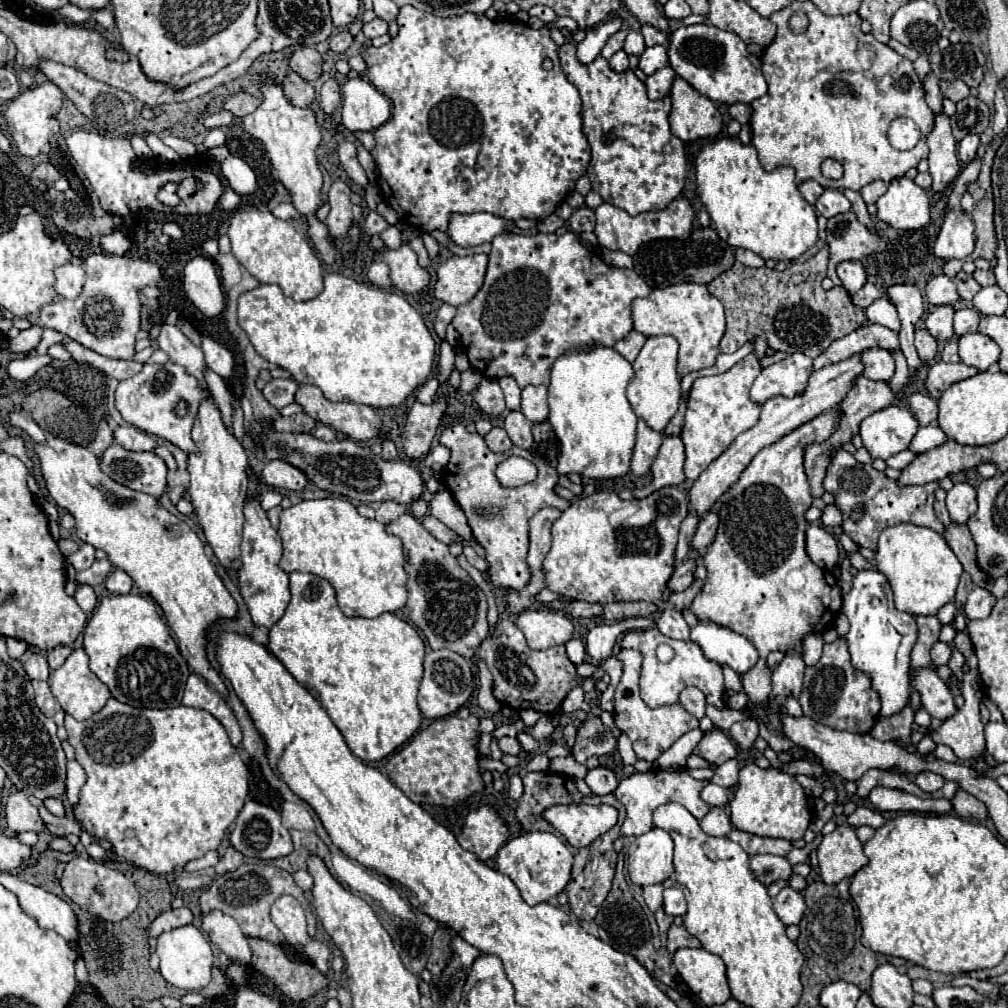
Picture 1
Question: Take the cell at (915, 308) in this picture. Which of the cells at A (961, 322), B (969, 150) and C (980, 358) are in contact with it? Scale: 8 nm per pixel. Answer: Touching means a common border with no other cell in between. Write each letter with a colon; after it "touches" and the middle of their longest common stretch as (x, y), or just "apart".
A: apart
B: apart
C: apart

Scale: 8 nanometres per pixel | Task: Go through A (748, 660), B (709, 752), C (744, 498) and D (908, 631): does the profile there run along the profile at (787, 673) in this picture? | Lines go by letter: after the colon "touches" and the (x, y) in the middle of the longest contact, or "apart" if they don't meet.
A: apart
B: apart
C: touches (793, 653)
D: apart

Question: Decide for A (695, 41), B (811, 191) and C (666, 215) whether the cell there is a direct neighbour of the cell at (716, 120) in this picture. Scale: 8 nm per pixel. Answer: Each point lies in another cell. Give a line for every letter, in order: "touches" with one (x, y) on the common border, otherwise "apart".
A: touches (697, 89)
B: apart
C: apart

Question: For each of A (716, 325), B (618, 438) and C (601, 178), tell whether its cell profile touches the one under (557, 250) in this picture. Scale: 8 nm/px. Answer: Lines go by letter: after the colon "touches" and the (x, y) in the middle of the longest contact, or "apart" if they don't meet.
A: touches (630, 307)
B: touches (573, 351)
C: apart

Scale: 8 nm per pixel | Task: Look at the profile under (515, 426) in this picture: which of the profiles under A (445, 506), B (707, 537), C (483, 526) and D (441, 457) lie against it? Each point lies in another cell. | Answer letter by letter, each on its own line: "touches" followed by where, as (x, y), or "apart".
A: apart
B: apart
C: touches (521, 447)
D: apart

